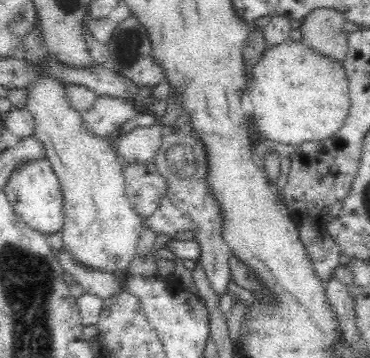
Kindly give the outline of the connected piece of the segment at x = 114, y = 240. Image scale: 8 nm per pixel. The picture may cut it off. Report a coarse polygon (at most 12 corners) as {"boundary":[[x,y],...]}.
{"boundary":[[58,79],[24,108],[60,181],[63,247],[124,273],[143,218],[119,155]]}

